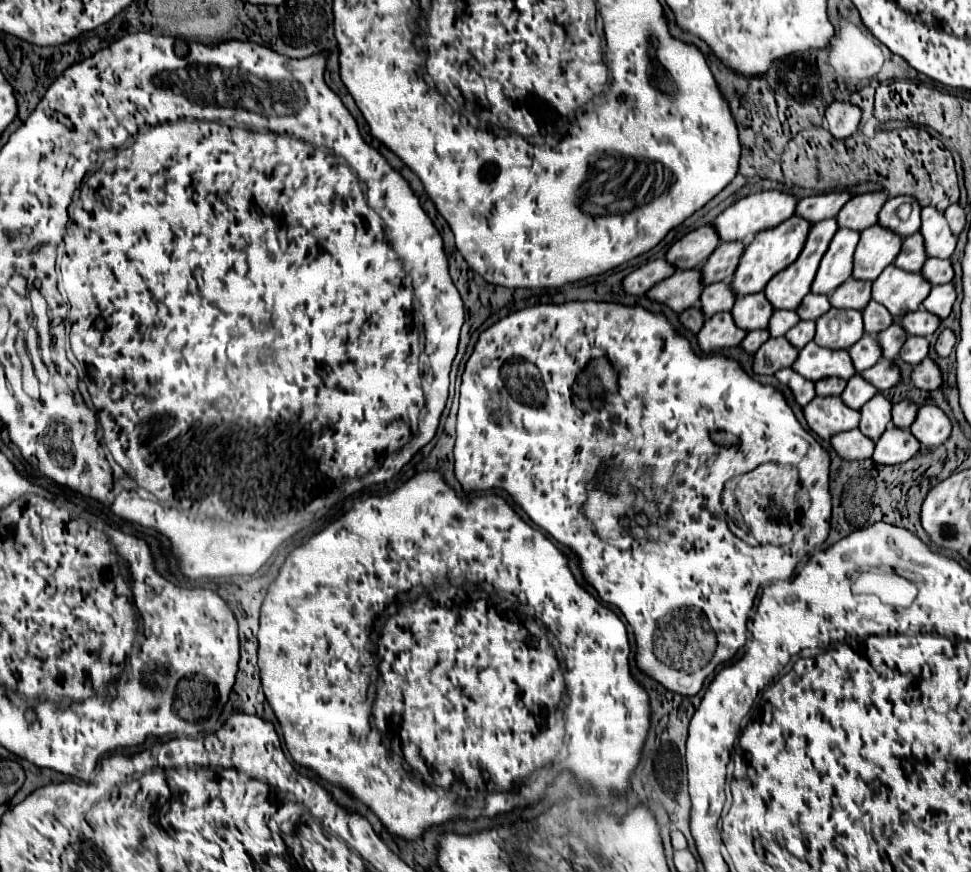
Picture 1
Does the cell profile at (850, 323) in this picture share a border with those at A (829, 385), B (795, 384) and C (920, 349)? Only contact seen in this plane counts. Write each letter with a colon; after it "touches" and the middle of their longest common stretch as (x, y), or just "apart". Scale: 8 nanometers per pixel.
A: apart
B: apart
C: apart

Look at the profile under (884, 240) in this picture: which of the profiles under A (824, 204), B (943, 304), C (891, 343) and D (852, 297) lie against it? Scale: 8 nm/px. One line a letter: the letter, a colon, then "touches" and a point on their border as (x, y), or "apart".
A: apart
B: apart
C: apart
D: touches (861, 279)

